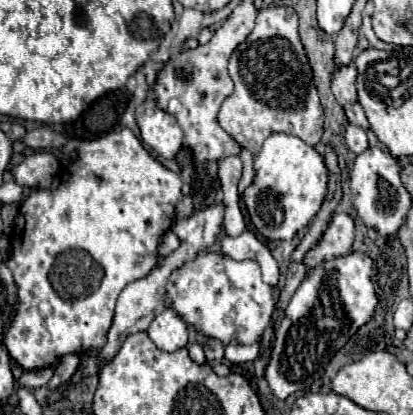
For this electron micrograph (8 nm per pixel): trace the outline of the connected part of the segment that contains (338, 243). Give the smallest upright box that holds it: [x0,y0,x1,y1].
[301,214,353,272]

